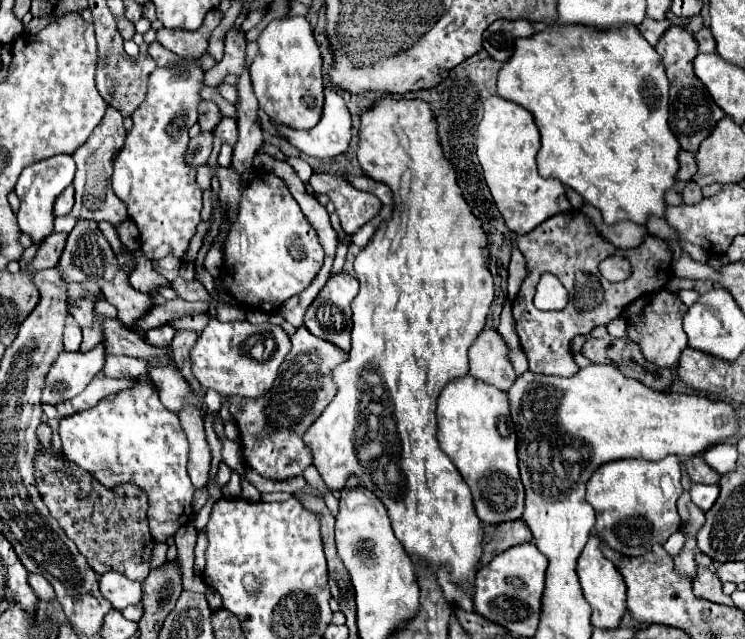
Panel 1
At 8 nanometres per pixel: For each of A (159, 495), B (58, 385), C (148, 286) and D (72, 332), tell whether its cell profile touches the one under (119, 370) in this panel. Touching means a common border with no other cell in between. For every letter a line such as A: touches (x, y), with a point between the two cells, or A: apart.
A: touches (139, 375)
B: touches (103, 365)
C: apart
D: apart

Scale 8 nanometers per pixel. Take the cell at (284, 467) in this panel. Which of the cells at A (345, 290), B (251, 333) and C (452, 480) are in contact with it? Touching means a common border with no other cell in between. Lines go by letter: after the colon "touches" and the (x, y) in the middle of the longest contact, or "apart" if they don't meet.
A: touches (324, 339)
B: touches (274, 380)
C: touches (322, 410)

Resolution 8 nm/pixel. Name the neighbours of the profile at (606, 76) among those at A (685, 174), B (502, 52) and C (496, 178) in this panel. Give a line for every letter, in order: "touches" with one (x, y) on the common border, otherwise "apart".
A: touches (679, 164)
B: touches (514, 46)
C: touches (539, 136)

